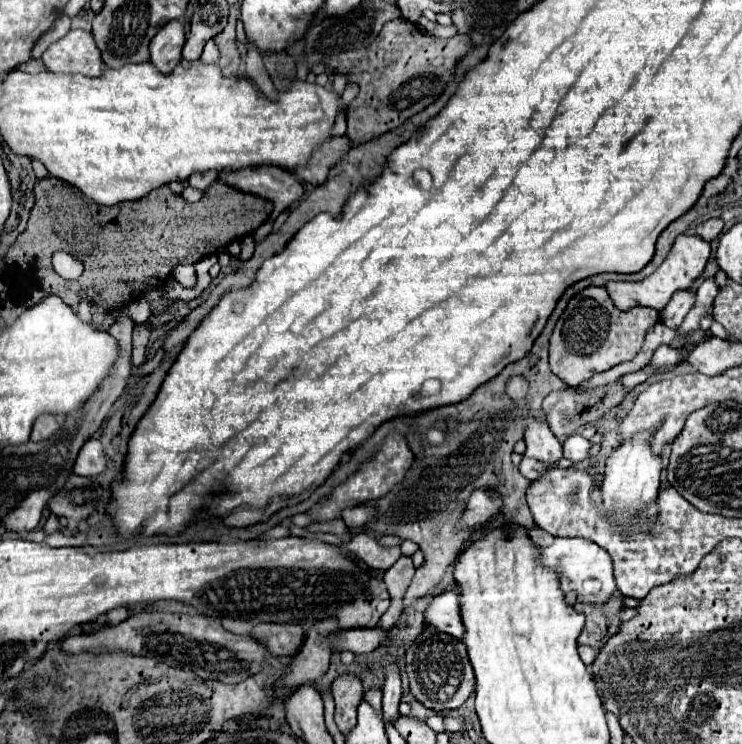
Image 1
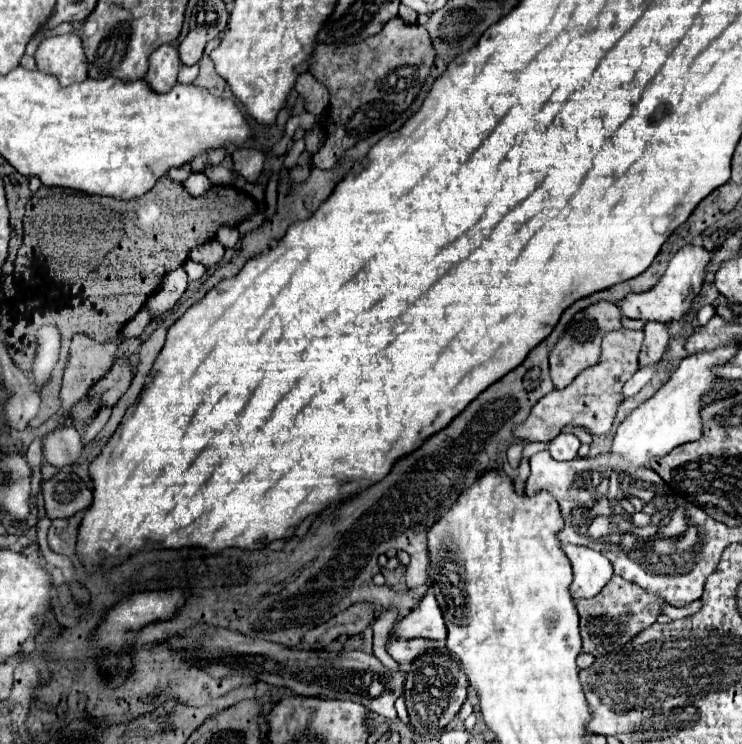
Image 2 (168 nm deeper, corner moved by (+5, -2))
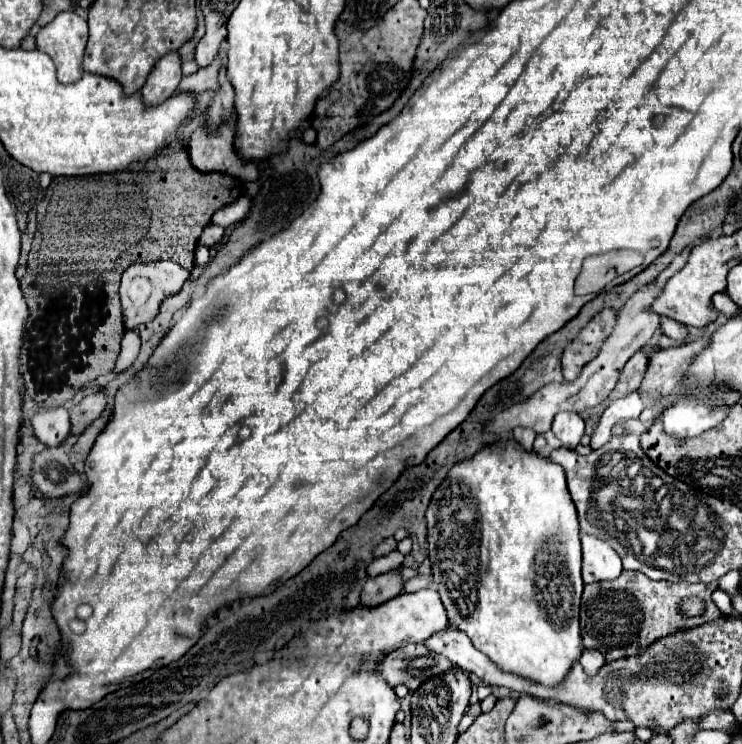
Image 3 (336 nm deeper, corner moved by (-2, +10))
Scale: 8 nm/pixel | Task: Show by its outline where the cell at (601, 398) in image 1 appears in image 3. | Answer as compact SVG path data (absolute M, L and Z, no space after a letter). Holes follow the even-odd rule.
M645 286L639 292L635 292L635 296L631 296L627 300L627 304L619 310L613 332L603 342L599 354L589 364L583 366L581 374L575 380L551 382L551 384L539 388L539 392L535 392L535 396L531 396L531 400L525 400L523 404L515 404L507 412L501 412L499 416L495 416L495 420L491 422L491 432L511 434L515 428L531 428L537 434L545 434L547 430L551 430L551 422L557 412L563 412L563 410L583 412L585 408L605 404L609 400L611 392L615 390L615 384L619 382L619 376L621 376L627 360L639 348L643 348L651 340L655 330L659 328L659 316L655 316L655 312L647 310L655 296L659 296L659 288L653 288L653 286Z

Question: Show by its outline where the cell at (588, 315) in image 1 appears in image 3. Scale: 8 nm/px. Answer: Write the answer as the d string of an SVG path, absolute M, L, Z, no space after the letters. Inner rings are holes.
M613 308L601 310L567 344L567 348L561 356L565 380L573 380L579 374L579 368L597 356L603 340L607 338L607 334L611 334L611 324L615 324L615 314L617 312Z

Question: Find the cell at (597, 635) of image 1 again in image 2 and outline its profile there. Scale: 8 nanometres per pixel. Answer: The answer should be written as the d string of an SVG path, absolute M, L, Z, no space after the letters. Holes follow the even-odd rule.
M614 576L598 596L576 602L580 614L582 652L596 658L606 656L608 652L618 652L624 644L628 644L628 640L640 634L642 628L648 628L656 622L656 618L662 614L664 604L666 600L660 600L660 596L652 596L642 588L636 588L636 584Z

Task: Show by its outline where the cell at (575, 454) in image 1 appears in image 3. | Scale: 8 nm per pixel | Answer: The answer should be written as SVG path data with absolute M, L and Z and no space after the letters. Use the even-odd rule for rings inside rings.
M559 412L553 420L553 434L561 440L561 444L569 450L577 448L577 444L581 442L585 424L583 418L575 412Z

